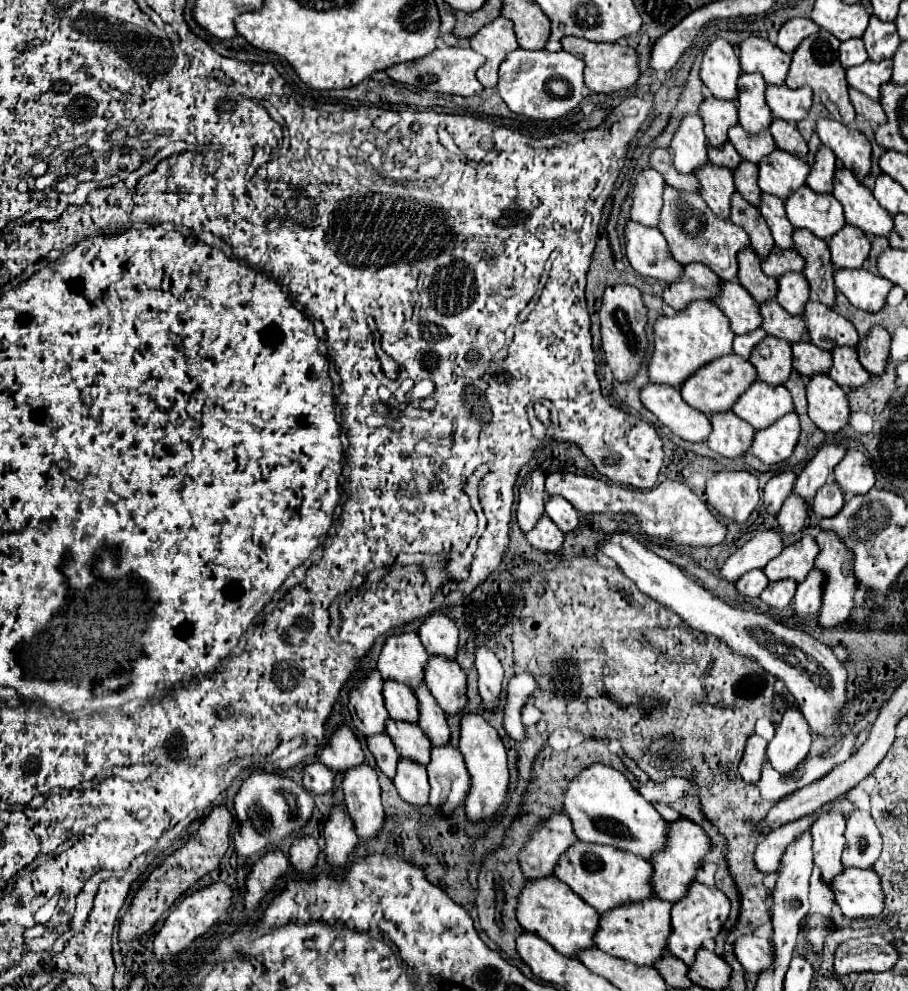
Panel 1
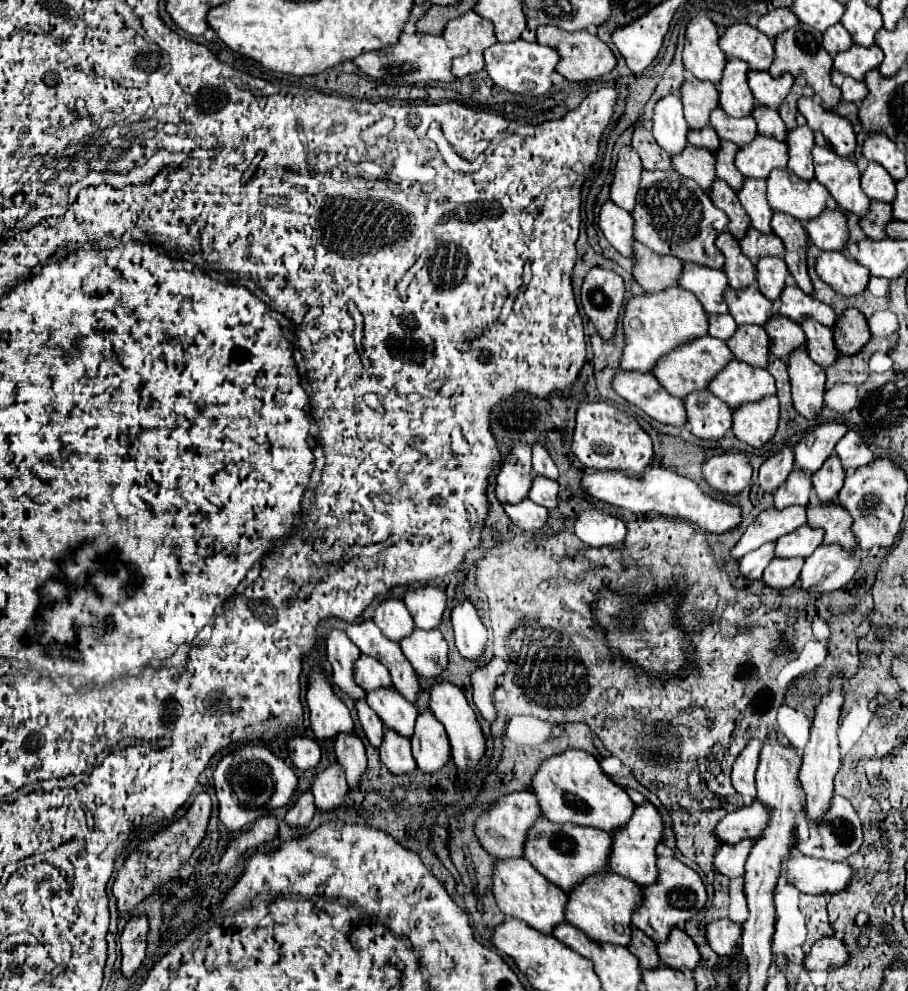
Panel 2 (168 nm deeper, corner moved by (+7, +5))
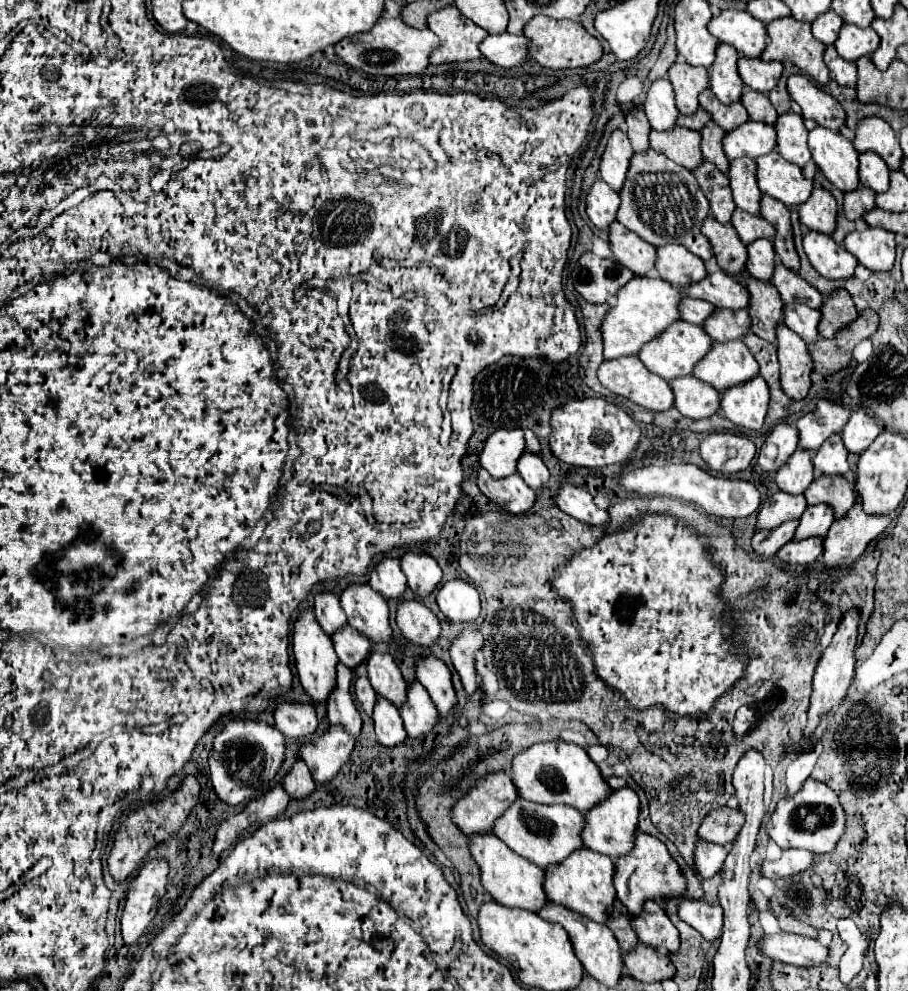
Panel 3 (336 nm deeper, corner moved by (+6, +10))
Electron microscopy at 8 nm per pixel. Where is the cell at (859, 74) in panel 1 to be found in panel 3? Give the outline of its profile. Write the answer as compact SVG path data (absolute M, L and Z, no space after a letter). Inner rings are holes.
M843 25L841 33L835 41L835 49L845 61L857 61L859 57L873 55L877 51L879 43L881 43L881 39L877 37L877 33L871 27L859 29L857 25Z

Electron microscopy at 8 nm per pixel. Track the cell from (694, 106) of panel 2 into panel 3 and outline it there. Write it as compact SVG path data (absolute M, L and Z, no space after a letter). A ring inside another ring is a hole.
M675 63L669 69L669 81L675 87L677 109L683 115L693 115L699 109L699 93L709 87L709 73L703 67Z

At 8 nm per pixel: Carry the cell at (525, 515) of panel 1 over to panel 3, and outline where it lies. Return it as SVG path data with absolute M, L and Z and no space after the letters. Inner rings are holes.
M499 429L483 447L481 467L495 479L503 479L517 473L517 463L525 451L525 439L521 429Z

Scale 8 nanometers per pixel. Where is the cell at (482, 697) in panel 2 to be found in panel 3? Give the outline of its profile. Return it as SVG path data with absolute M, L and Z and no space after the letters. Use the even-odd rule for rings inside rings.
M463 629L459 637L453 641L449 653L453 667L457 669L467 695L477 693L477 669L475 669L475 653L483 649L483 635L477 629Z

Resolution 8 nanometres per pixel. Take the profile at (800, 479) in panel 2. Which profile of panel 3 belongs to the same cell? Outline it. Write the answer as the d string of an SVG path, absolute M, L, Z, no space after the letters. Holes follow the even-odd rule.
M797 449L787 463L775 473L775 483L783 493L801 495L815 481L811 453L805 449Z

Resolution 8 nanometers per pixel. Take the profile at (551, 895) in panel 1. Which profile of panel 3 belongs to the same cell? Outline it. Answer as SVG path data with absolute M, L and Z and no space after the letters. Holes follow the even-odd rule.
M493 833L469 835L469 841L471 841L471 853L481 869L481 883L497 903L503 903L505 907L527 909L533 913L539 913L549 903L547 893L543 891L543 871L537 865L531 865L531 861L519 857Z

